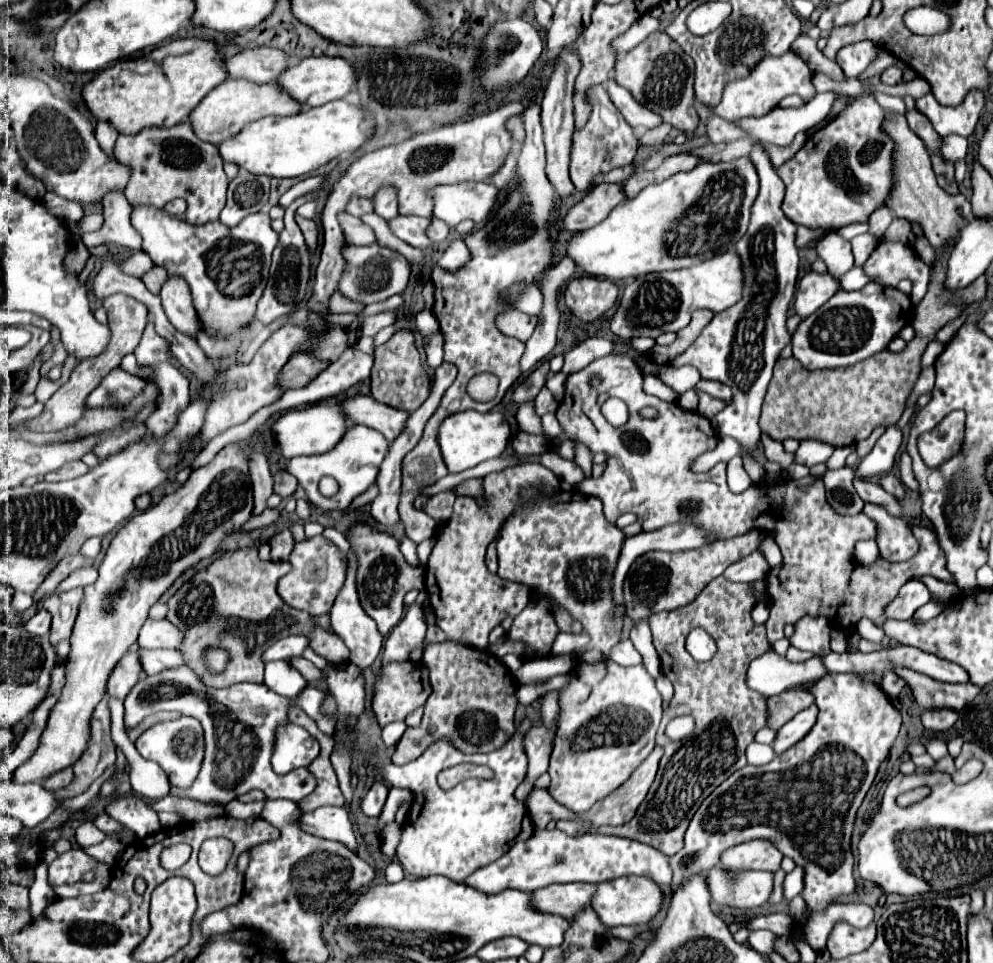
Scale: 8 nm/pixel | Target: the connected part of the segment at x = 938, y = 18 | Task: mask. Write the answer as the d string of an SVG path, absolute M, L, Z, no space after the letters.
M916 7L904 15L908 29L914 33L938 33L940 29L948 27L948 17L932 7Z

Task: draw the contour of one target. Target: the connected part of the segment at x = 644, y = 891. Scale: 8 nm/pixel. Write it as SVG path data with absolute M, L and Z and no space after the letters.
M618 877L612 881L604 881L596 885L596 893L592 895L592 909L596 911L598 919L606 927L616 925L644 925L648 923L662 905L662 891L654 881L648 881L648 877Z

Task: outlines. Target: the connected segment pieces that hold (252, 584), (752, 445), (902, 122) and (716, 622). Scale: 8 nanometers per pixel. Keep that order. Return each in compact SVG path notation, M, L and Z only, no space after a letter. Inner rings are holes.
M250 547L222 551L204 571L198 571L168 599L166 619L170 623L178 623L180 633L184 635L178 651L186 657L186 665L206 687L222 689L242 681L262 683L264 651L292 633L312 633L312 647L328 663L348 661L348 647L344 641L340 641L340 637L336 637L336 633L314 625L314 619L308 617L308 613L300 613L280 601L280 595L276 593L276 581L286 571L288 563L262 561L256 549ZM210 645L230 649L232 659L226 671L220 675L210 675L202 663L202 651Z
M760 145L752 147L750 161L756 165L760 177L760 193L752 205L750 227L736 243L736 253L744 271L742 299L726 311L716 313L696 343L692 343L684 353L668 363L668 367L674 369L692 365L700 371L702 379L720 381L732 389L732 403L728 403L712 419L712 425L718 429L718 435L734 437L740 443L742 453L752 453L760 443L760 407L772 377L774 363L780 357L780 351L790 343L786 315L798 279L798 249L794 245L796 225L782 213L780 207L784 199L784 183L772 169L768 155Z
M888 113L884 129L888 131L888 135L896 143L896 153L894 153L896 185L894 185L892 197L888 201L892 213L896 217L908 219L910 223L922 225L926 239L936 249L950 243L950 241L954 241L960 235L962 227L974 215L972 209L970 209L970 201L964 195L948 195L944 189L938 187L934 171L932 171L930 155L928 155L922 139L914 131L910 131L910 127L906 123L906 117L902 117L898 113Z
M716 577L690 605L652 615L648 619L654 647L662 659L662 673L674 685L674 697L664 711L656 735L656 743L664 745L664 757L660 761L656 781L652 783L636 815L620 827L600 827L598 833L612 833L626 839L636 839L640 843L656 847L666 857L672 857L682 849L684 833L700 803L726 777L746 765L746 747L754 741L756 731L766 727L768 717L766 697L752 689L746 689L744 685L750 661L770 649L764 625L756 625L750 619L750 611L754 609L754 605L756 599L750 595L748 587L732 585L730 581L724 581L724 577ZM696 627L706 629L706 633L718 645L716 655L706 663L694 661L684 647L688 633ZM678 715L692 715L696 721L688 743L674 743L664 735L668 719L674 719Z

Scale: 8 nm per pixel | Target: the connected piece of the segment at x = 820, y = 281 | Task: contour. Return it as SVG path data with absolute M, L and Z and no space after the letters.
M808 271L800 283L794 297L794 311L798 317L806 319L818 307L822 307L838 291L838 279L828 277L828 273Z

